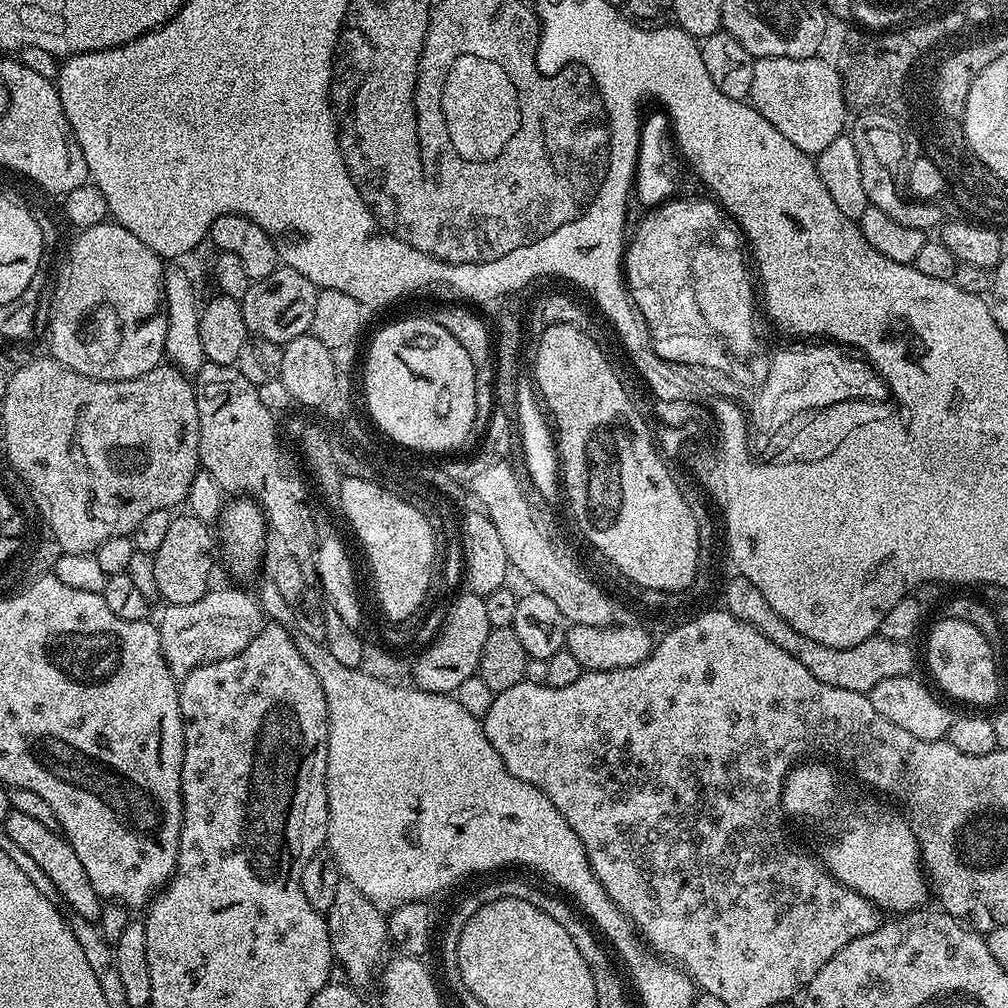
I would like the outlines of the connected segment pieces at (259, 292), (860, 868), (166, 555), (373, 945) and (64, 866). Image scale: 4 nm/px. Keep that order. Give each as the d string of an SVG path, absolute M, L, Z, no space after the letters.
M287 266L276 268L270 278L255 281L250 290L246 290L246 298L240 301L249 333L281 346L305 335L314 322L317 291L316 284L310 282L310 278L298 274L298 270Z
M801 762L793 767L788 777L784 779L783 811L789 817L797 816L800 820L809 820L812 824L821 824L824 827L828 841L821 846L820 852L818 851L818 859L837 882L862 894L885 913L903 914L917 911L918 906L927 901L924 899L930 896L930 881L920 859L920 843L912 833L912 825L901 813L899 816L898 813L891 812L880 804L871 804L868 800L851 804L847 794L836 785L835 774L824 764L827 763Z
M185 514L173 515L168 533L162 546L154 553L154 578L158 582L159 599L165 605L198 602L210 590L208 575L212 572L212 551L217 551L218 544L214 532L210 529L209 521L199 520L197 516Z
M341 878L334 897L334 906L326 914L328 933L332 943L332 955L344 967L347 983L364 990L368 983L381 971L385 963L384 951L390 948L388 922L385 913L354 886L354 882Z
M9 811L8 816L2 822L2 832L8 835L19 849L23 849L32 861L38 862L43 873L54 882L54 886L59 890L61 901L64 904L68 903L73 913L90 921L100 920L100 907L102 907L100 896L94 890L94 886L90 886L90 877L82 866L82 858L74 854L74 846L70 846L70 842L65 840L57 829L42 826L42 822L28 817L27 814Z

